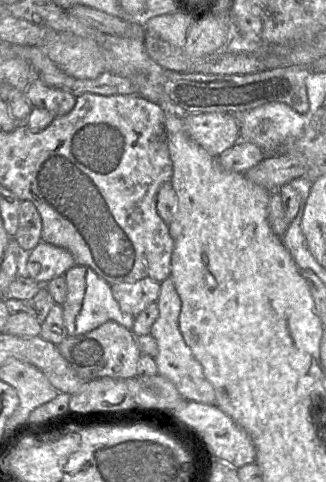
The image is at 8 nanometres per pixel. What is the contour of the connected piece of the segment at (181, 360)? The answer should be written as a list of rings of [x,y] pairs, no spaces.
[[[169,277],[160,284],[161,288],[157,299],[159,316],[150,331],[150,335],[155,338],[159,350],[158,355],[155,357],[158,374],[169,379],[184,400],[203,404],[215,404],[215,390],[204,375],[201,364],[194,357],[180,332],[179,316],[181,312],[181,299],[175,289],[173,281]]]

